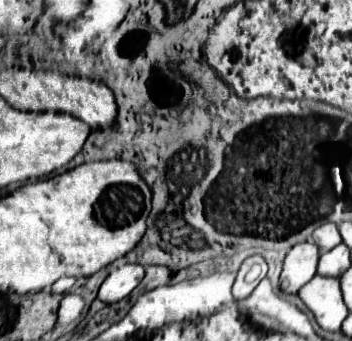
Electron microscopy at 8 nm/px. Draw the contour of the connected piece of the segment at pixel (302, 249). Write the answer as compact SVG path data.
M302 242L296 244L284 260L284 270L280 274L280 288L286 294L298 294L298 290L308 284L318 270L320 250L316 244Z

